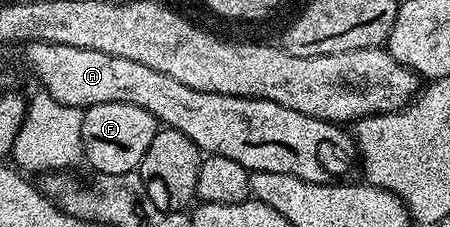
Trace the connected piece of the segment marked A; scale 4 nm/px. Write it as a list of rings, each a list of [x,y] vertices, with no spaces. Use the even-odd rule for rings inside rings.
[[[28,41],[22,46],[23,57],[35,77],[47,88],[46,96],[62,105],[88,109],[97,103],[129,103],[133,107],[141,107],[155,116],[155,120],[166,128],[181,131],[181,135],[189,135],[193,143],[204,154],[225,155],[225,159],[237,159],[251,173],[261,171],[277,171],[281,175],[293,175],[297,179],[305,179],[309,183],[322,185],[343,179],[351,160],[356,160],[357,146],[355,138],[347,133],[342,124],[334,121],[322,121],[313,115],[301,115],[301,111],[293,111],[289,107],[281,107],[272,101],[262,101],[252,97],[234,97],[209,91],[193,91],[193,87],[185,87],[185,83],[177,83],[169,75],[161,71],[153,71],[153,67],[145,67],[145,63],[137,63],[133,59],[121,59],[121,55],[109,55],[105,51],[93,51],[85,47],[65,47],[61,43],[45,43],[44,41]]]

